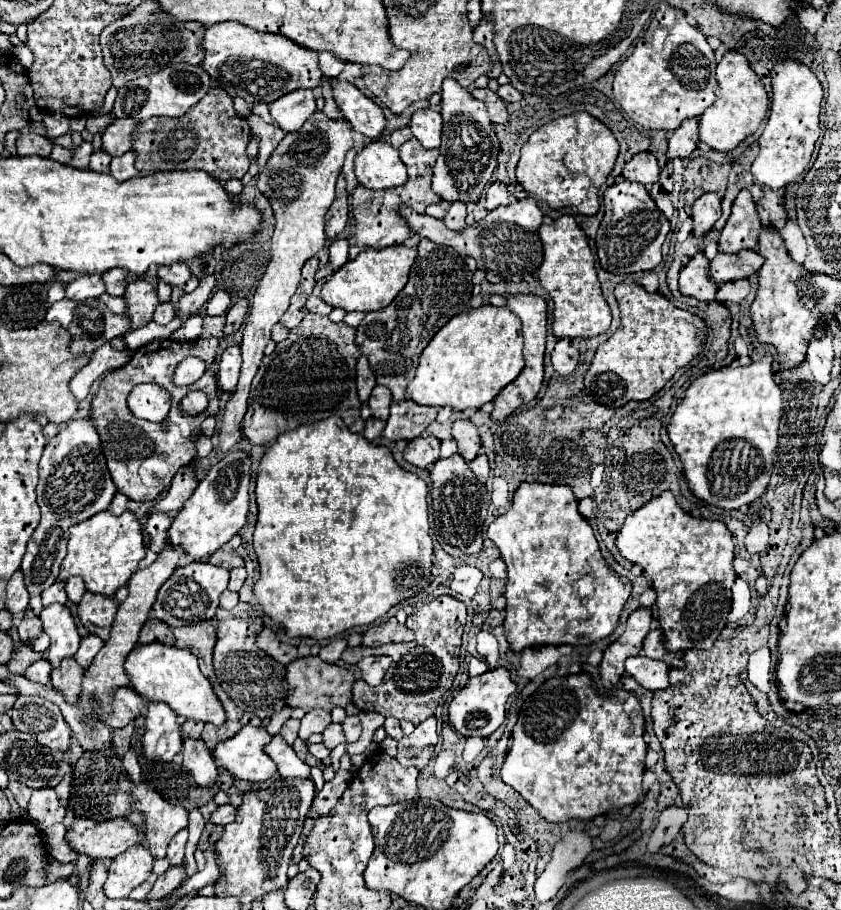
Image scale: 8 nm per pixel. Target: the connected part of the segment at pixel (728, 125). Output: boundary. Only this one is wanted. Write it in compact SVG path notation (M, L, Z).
M728 50L720 60L720 64L716 66L716 80L718 80L718 88L716 88L718 98L700 116L698 134L700 134L700 142L708 144L710 148L718 152L730 152L742 140L746 140L750 134L758 130L760 122L766 118L770 102L760 78L750 68L748 60L734 50Z

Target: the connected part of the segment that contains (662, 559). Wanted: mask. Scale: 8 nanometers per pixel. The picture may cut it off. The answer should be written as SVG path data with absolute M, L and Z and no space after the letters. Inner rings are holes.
M662 492L658 498L652 498L652 502L646 502L640 510L636 510L632 516L626 518L624 526L620 528L616 536L616 546L620 554L644 568L644 574L650 576L652 588L656 590L656 608L658 608L658 622L664 630L666 648L670 652L700 648L710 648L722 628L726 626L730 608L732 608L732 584L736 580L736 572L732 568L734 560L734 540L730 530L724 526L724 522L714 522L706 518L694 518L688 512L684 512L674 494Z

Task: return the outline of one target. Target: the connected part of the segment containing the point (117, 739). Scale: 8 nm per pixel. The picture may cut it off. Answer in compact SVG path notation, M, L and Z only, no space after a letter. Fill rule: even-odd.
M128 724L120 730L112 730L112 742L114 742L114 750L116 754L122 758L124 752L130 750L130 736L132 736L132 730L134 730L134 724Z

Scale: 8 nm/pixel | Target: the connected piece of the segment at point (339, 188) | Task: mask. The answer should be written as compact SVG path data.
M340 176L336 184L336 200L332 202L328 214L326 214L326 236L334 240L348 222L348 194L346 194L346 182Z

